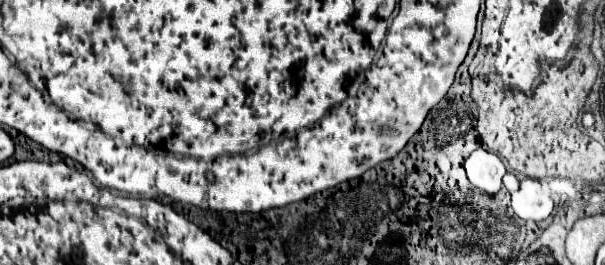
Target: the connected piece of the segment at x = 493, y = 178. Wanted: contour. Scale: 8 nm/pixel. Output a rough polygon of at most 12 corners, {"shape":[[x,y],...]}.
{"shape":[[478,148],[466,174],[478,190],[496,194],[506,166],[498,154]]}

